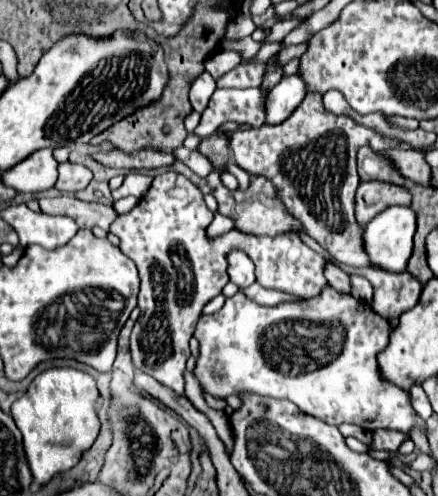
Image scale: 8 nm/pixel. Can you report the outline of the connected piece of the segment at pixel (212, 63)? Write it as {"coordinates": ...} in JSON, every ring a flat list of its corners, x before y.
{"coordinates":[[221,51,206,60,206,70,214,78,220,78,226,72,230,72,230,70,236,68,240,64,240,60,242,60,242,54,240,52]]}

